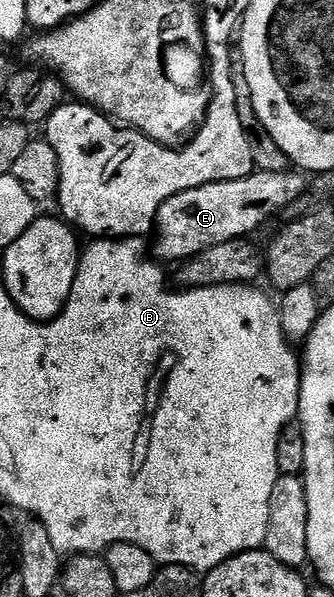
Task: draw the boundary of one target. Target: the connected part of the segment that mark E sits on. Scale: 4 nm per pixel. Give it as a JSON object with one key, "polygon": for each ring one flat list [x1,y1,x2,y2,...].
{"polygon":[[288,170,285,172,251,172,245,178,236,180,222,180,205,186,197,186,193,190,181,190,181,194,173,194,169,202,159,207,159,213,155,219,153,237,153,256,156,261,182,262,190,256,201,254,201,250,209,250,209,246,221,246,221,242,241,240,250,237,266,220,274,218,278,212,286,213,291,205,304,199,309,188,309,180,302,171]]}

